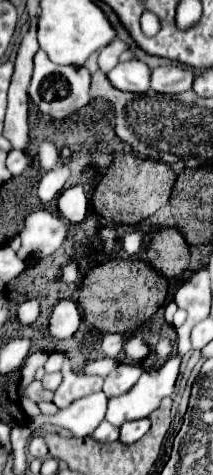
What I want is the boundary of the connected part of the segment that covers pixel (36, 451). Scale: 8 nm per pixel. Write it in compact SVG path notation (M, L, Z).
M33 438L29 442L29 456L31 458L45 458L47 454L49 454L49 450L47 450L47 446L45 446L45 442L41 438Z

